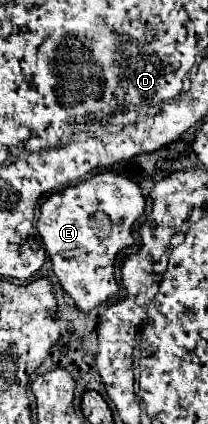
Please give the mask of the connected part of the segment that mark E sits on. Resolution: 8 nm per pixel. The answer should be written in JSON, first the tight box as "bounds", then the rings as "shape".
{"bounds":[37,172,143,312],"shape":[[[111,172],[95,174],[77,186],[51,194],[43,202],[37,230],[51,256],[55,276],[81,312],[89,312],[119,294],[115,262],[123,250],[135,248],[133,224],[143,212],[141,188],[133,180]]]}

